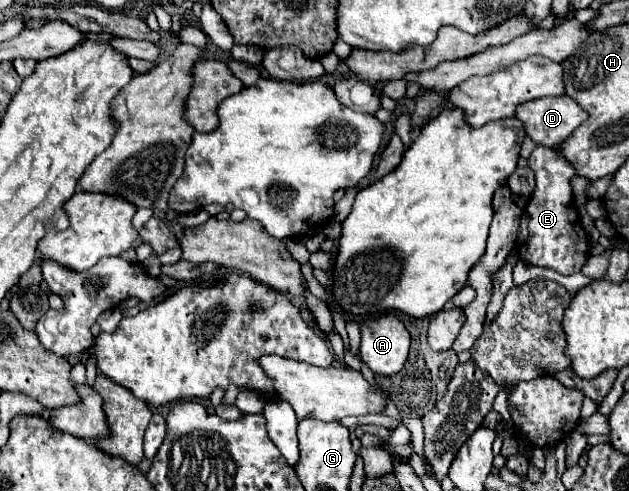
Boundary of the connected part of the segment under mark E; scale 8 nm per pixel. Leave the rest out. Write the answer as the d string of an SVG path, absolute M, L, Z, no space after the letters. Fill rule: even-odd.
M536 146L528 158L528 166L536 174L536 190L530 196L530 202L522 214L520 234L518 234L518 256L520 260L532 266L544 266L556 270L560 274L574 274L580 272L586 258L586 230L580 224L578 210L574 206L574 196L570 188L570 178L576 176L574 166L558 156L556 150L546 146Z

